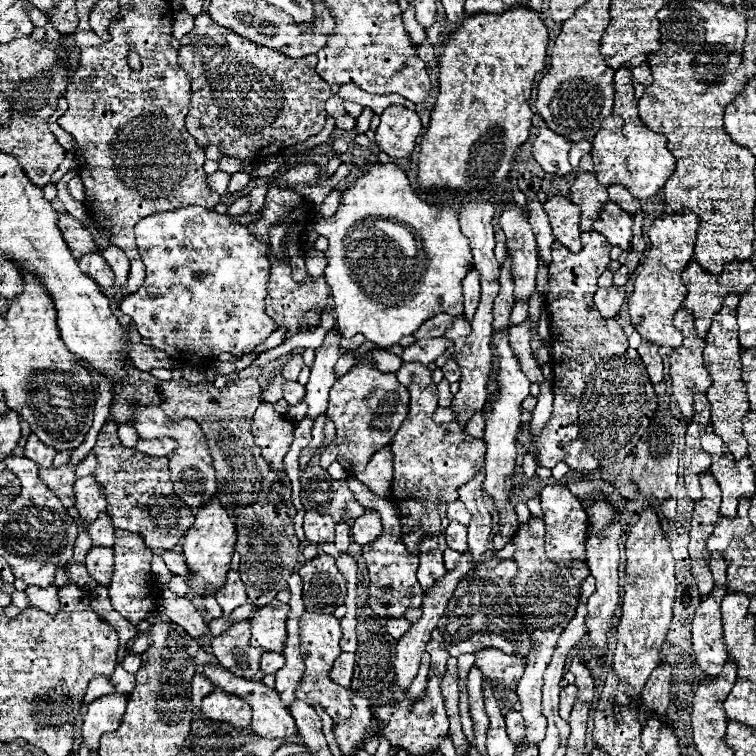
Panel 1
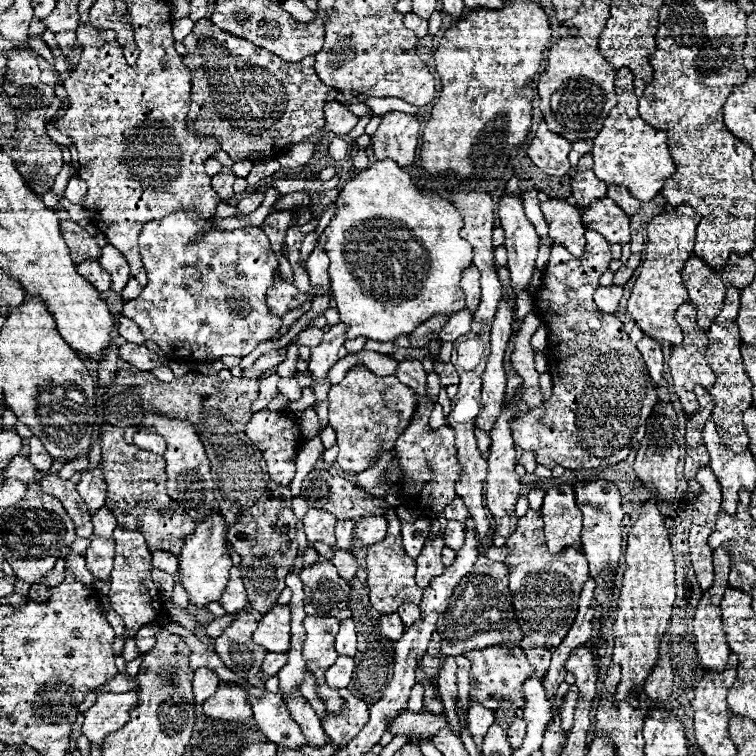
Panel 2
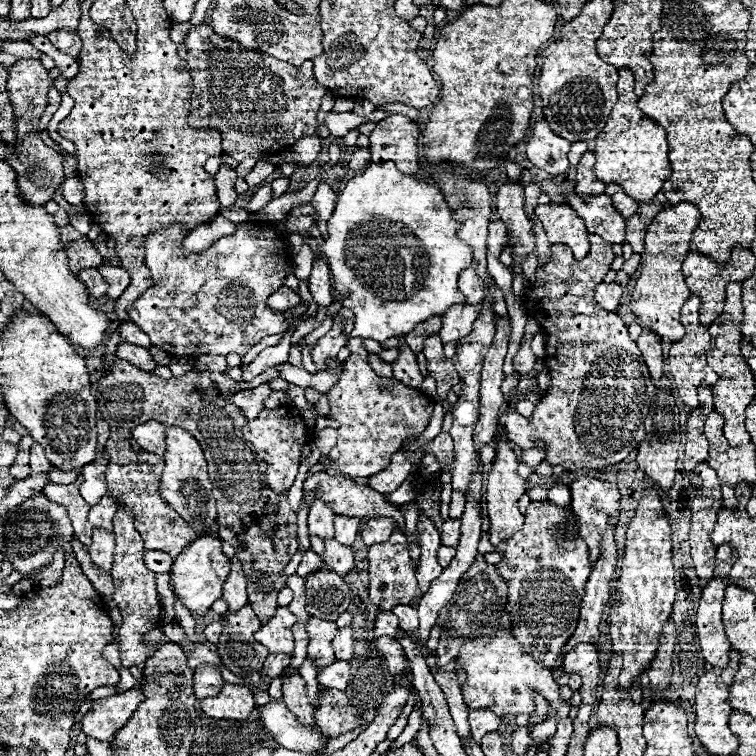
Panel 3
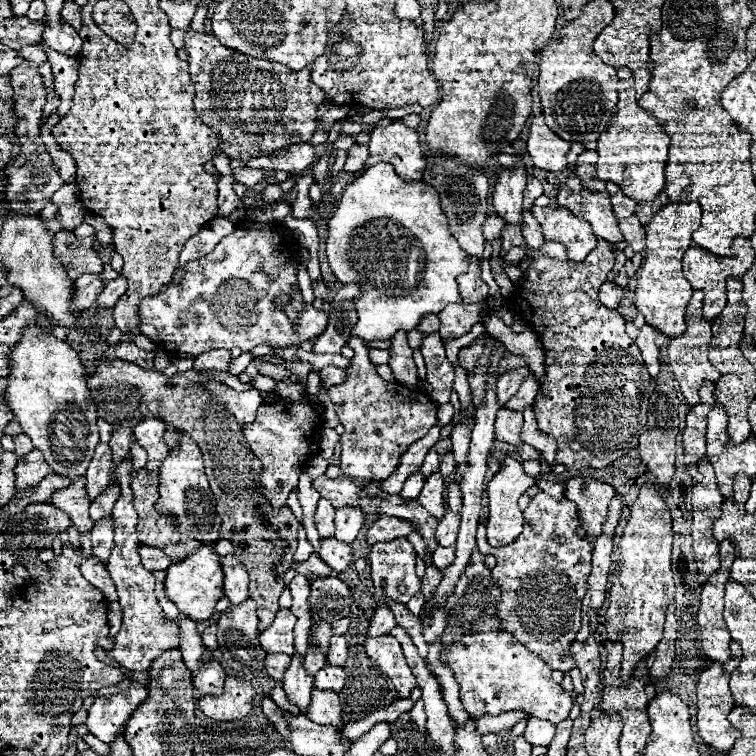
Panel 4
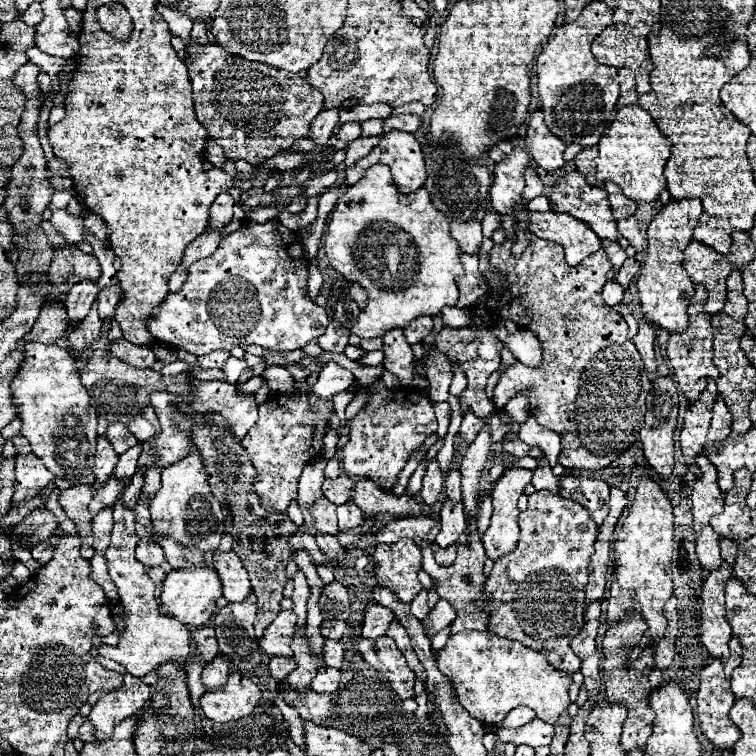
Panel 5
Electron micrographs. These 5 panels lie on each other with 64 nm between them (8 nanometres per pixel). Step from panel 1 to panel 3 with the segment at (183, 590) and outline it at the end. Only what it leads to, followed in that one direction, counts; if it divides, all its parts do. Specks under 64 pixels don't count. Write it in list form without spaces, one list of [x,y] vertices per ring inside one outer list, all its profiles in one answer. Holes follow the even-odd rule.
[[[176,598],[174,608],[176,608],[176,622],[184,628],[188,640],[194,640],[196,642],[198,636],[196,636],[196,620],[194,620],[194,616],[190,614],[190,610],[184,606],[184,602],[180,598]]]

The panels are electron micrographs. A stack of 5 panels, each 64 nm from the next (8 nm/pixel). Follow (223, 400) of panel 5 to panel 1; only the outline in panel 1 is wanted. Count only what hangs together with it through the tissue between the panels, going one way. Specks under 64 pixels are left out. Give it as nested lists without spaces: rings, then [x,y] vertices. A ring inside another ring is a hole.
[[[282,376],[272,378],[272,382],[268,384],[268,388],[262,392],[260,400],[262,402],[272,402],[272,404],[276,404],[278,400],[282,400],[284,398],[284,390],[282,390],[284,382],[286,382],[286,378],[282,378]]]

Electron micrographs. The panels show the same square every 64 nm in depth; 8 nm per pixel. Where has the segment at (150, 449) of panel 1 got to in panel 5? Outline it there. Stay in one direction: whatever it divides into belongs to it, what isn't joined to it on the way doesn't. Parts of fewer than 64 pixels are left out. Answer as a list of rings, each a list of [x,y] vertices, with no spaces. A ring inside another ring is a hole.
[[[150,406],[130,424],[130,432],[142,444],[152,444],[158,430],[160,430],[160,422],[158,422],[158,418],[156,418],[156,414],[154,414],[154,410]],[[150,466],[148,470],[146,470],[146,474],[144,474],[144,488],[146,488],[146,492],[150,494],[150,492],[156,492],[158,490],[158,486],[160,486],[160,468],[158,466]]]

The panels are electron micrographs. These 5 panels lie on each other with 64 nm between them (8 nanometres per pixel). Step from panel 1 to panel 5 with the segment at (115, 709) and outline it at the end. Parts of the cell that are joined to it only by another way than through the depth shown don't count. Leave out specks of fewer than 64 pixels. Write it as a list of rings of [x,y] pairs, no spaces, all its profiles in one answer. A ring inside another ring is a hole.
[[[124,674],[124,684],[118,690],[112,690],[110,694],[102,696],[88,716],[94,730],[102,732],[104,736],[110,736],[114,732],[114,726],[122,722],[124,718],[136,714],[142,710],[150,700],[150,688],[132,674]]]

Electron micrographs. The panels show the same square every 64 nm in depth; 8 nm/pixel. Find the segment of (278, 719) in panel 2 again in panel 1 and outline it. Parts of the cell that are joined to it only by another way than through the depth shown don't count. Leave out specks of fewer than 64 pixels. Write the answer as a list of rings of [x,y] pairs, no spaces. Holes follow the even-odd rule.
[[[202,664],[200,666],[200,672],[210,678],[210,682],[216,686],[216,688],[222,688],[226,690],[228,694],[234,694],[242,700],[246,700],[250,706],[252,706],[252,730],[262,736],[262,738],[290,738],[296,734],[296,724],[294,724],[294,718],[290,716],[290,712],[286,712],[282,700],[278,698],[276,690],[264,686],[262,682],[252,682],[252,680],[246,680],[246,678],[240,678],[240,676],[234,676],[230,670],[222,668],[222,666],[212,666],[212,664]]]

